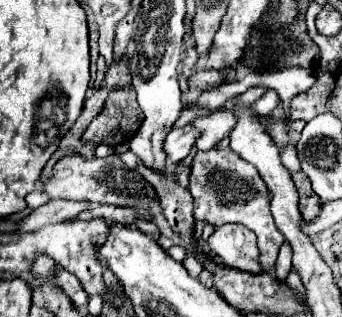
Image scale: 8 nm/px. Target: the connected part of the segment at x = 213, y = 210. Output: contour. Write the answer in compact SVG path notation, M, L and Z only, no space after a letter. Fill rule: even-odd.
M210 149L210 151L196 151L190 167L190 193L194 197L194 217L210 223L214 227L226 223L242 223L252 229L258 237L260 249L260 265L264 273L274 271L278 249L284 243L284 235L276 229L274 217L270 213L270 193L264 185L258 171L238 157L232 149Z

